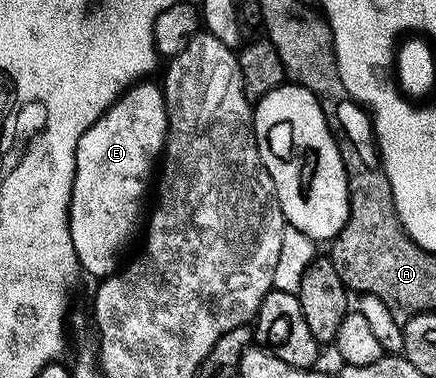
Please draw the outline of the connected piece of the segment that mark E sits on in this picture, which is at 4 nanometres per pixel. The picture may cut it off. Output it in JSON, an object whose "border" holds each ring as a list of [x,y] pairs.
{"border":[[[141,81],[133,83],[127,91],[124,91],[117,99],[109,105],[106,113],[102,117],[98,117],[98,121],[94,121],[94,125],[90,125],[90,129],[86,129],[86,133],[82,133],[82,137],[78,141],[78,149],[76,150],[76,168],[74,169],[74,185],[72,186],[72,196],[70,197],[70,205],[68,206],[68,228],[70,229],[70,237],[74,241],[74,253],[78,257],[83,274],[96,275],[95,277],[103,277],[111,275],[121,266],[120,254],[124,251],[124,246],[132,239],[132,234],[136,231],[136,226],[141,226],[142,215],[140,219],[140,202],[144,199],[144,194],[149,194],[150,183],[148,187],[148,178],[153,178],[154,172],[158,167],[158,160],[164,153],[164,139],[168,135],[168,114],[166,113],[166,101],[164,100],[164,92],[161,84],[148,83],[152,81]]]}

